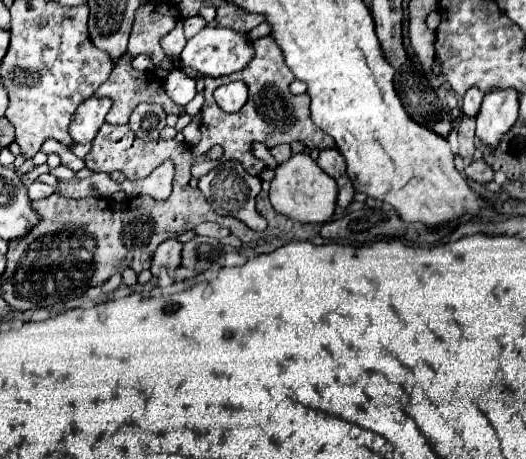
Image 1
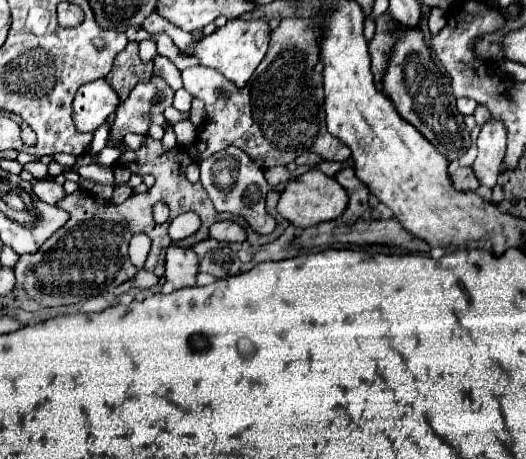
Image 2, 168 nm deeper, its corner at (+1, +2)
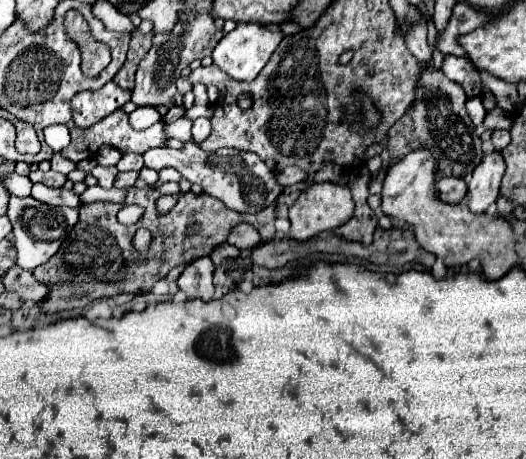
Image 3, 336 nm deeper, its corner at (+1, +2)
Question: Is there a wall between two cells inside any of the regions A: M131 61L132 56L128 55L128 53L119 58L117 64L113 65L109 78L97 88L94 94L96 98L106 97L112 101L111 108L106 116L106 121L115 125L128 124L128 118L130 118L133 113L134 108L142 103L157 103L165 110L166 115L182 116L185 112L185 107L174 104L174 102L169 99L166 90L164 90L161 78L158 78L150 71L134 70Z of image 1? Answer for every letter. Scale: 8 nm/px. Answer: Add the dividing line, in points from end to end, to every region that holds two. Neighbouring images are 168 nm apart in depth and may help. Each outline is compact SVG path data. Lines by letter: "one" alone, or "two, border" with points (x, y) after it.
A: one

